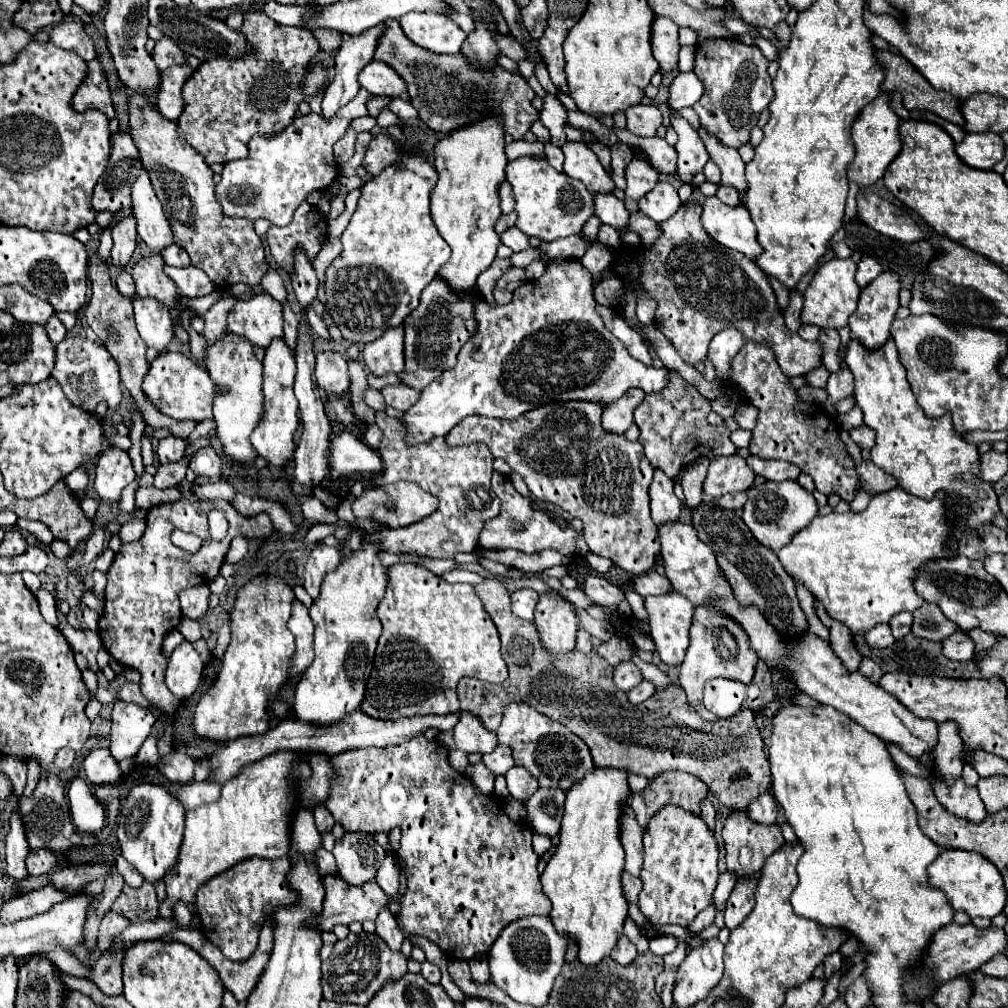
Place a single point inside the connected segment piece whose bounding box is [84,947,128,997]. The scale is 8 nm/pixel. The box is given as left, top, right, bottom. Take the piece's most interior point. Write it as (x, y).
(107, 974)

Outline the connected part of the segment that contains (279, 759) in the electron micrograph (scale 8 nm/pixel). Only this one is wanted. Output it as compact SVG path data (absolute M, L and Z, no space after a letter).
M282 751L246 765L240 775L222 787L222 797L218 801L186 811L186 829L180 845L178 865L174 865L174 869L164 877L168 893L166 899L160 901L158 919L172 919L174 905L178 901L192 907L196 903L196 891L212 877L234 867L238 861L250 857L278 859L288 855L288 821L294 801L304 799L308 807L316 807L318 803L326 801L330 779L334 775L328 755L324 757L318 753L310 757L312 777L304 781L300 789L292 789L288 783L292 761L294 753Z

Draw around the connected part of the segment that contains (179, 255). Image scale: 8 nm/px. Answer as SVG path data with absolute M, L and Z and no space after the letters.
M170 245L168 249L164 249L162 251L162 259L168 265L174 265L174 267L188 267L190 265L190 257L188 257L186 249L182 249L178 245Z

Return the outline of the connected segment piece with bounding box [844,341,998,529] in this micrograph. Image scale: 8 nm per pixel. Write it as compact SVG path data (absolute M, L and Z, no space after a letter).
M852 341L844 359L856 379L854 399L864 413L864 423L876 431L872 461L896 477L898 485L913 495L930 500L937 492L944 491L944 511L950 527L976 529L992 525L998 513L998 497L990 483L976 477L980 459L978 447L954 433L948 415L940 419L928 419L924 415L910 391L906 369L898 359L894 343L888 341L884 347L868 353L858 341Z

